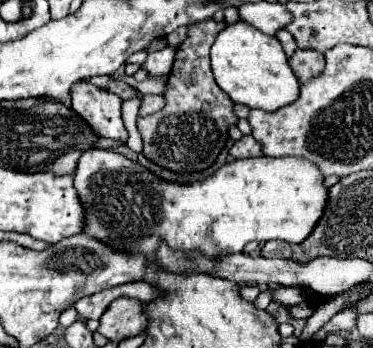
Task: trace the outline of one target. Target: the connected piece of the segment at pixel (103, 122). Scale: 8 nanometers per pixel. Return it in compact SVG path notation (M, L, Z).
M76 81L70 89L72 109L98 133L108 139L128 139L122 123L122 99L90 81Z

